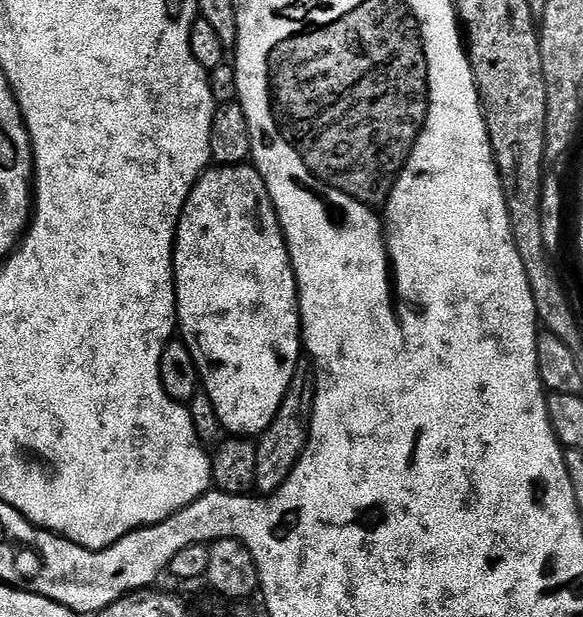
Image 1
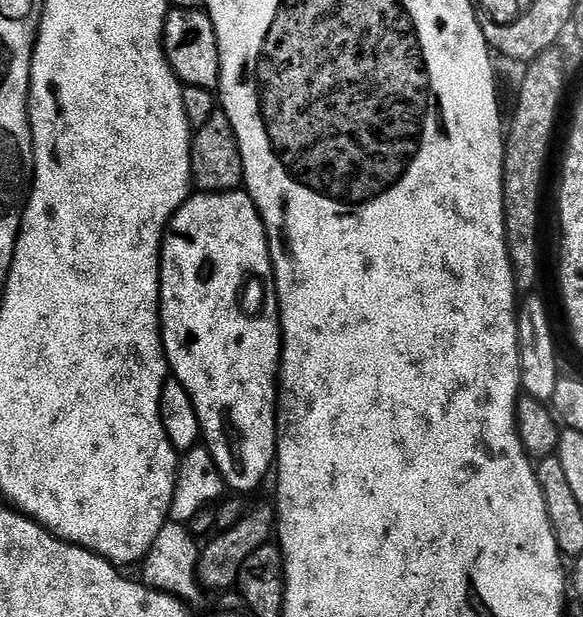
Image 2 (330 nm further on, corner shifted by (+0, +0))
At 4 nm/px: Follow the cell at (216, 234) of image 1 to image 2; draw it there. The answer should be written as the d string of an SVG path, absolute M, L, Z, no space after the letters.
M247 191L205 192L189 195L171 220L160 245L160 302L158 305L160 342L168 361L171 375L188 392L196 417L200 423L203 443L211 454L225 485L236 492L252 492L264 479L269 479L276 458L276 414L278 411L278 369L282 333L280 331L280 306L276 302L276 282L272 274L272 256L268 252L268 236L260 221L254 202Z

